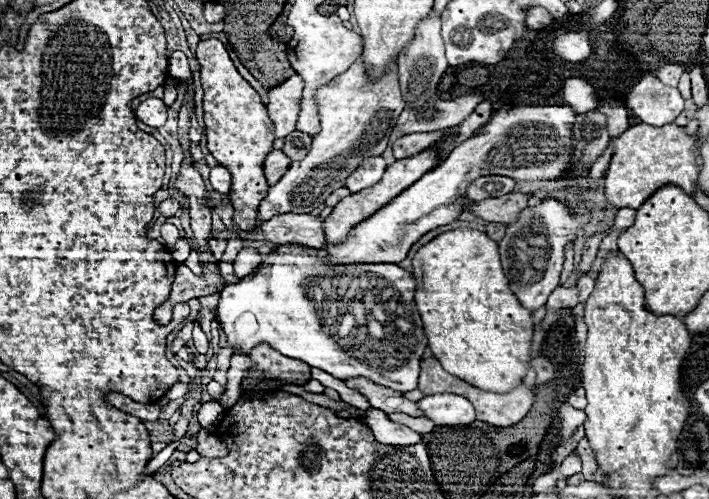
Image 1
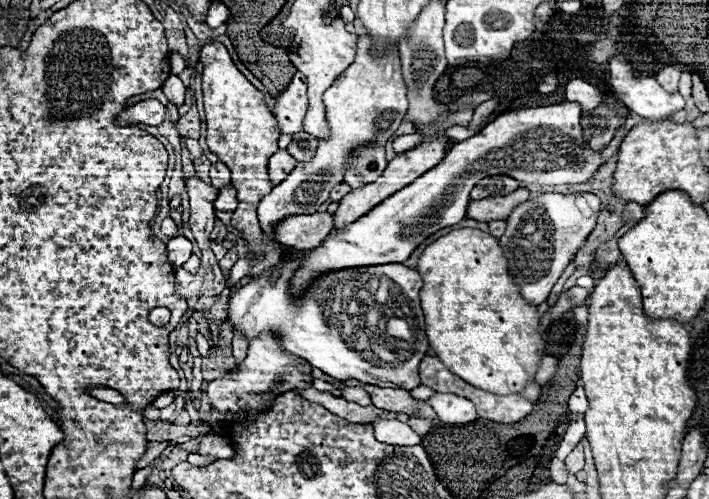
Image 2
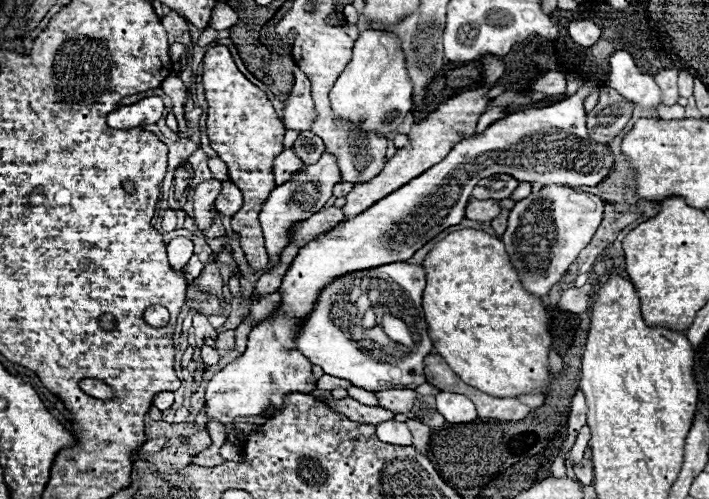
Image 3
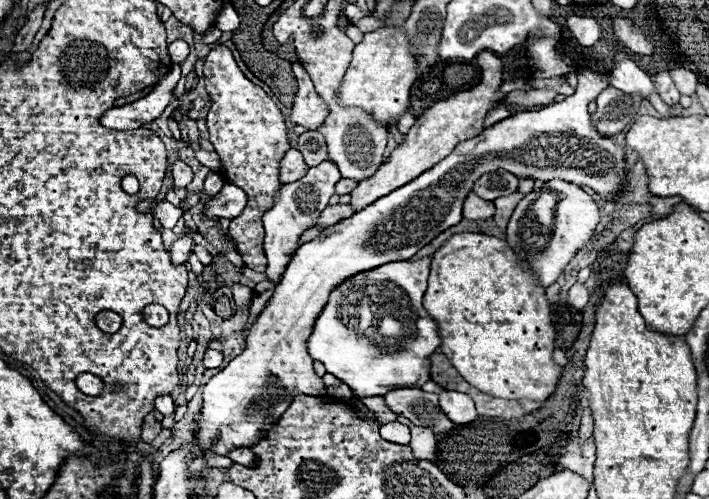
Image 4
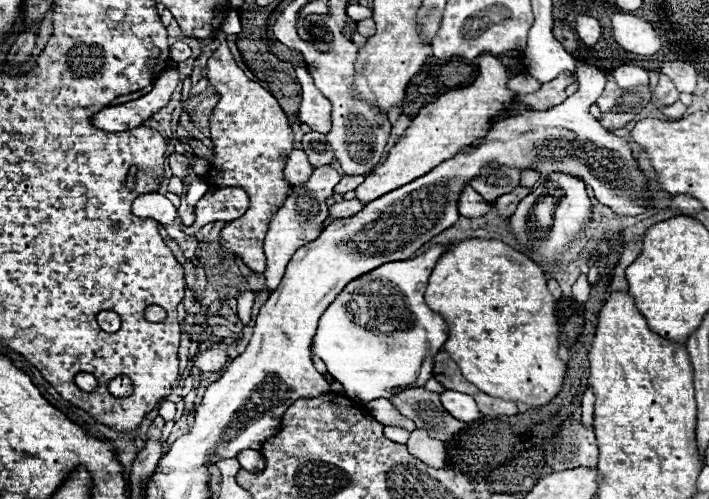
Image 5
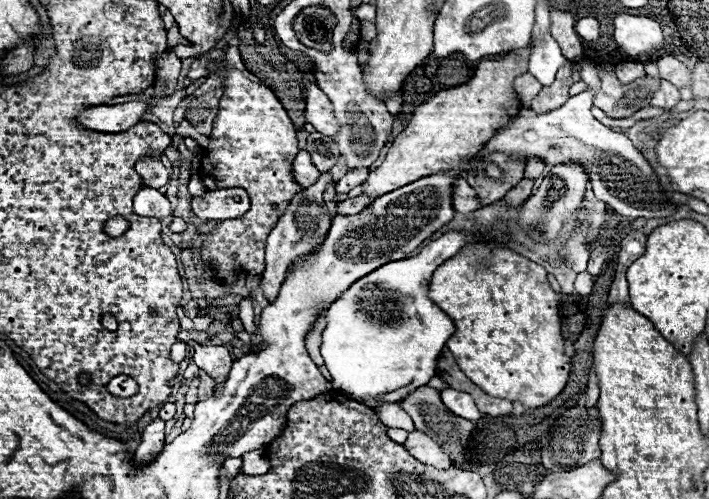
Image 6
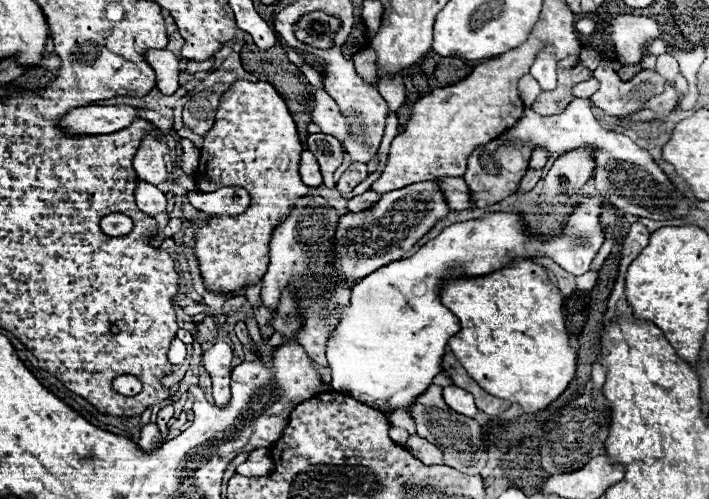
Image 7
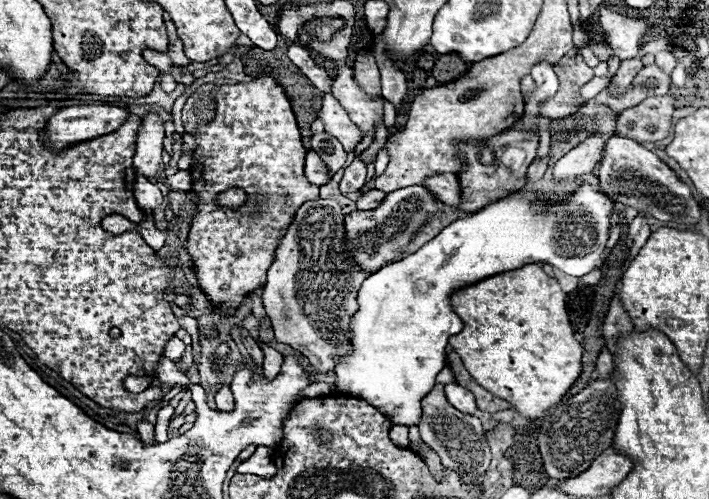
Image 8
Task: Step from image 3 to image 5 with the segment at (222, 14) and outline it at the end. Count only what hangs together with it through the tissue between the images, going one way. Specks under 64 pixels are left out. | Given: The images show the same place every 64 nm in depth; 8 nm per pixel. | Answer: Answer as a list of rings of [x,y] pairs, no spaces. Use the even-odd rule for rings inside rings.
[[[230,8],[230,10],[228,10],[228,14],[226,14],[226,18],[224,18],[220,29],[226,34],[238,34],[241,32],[240,15],[235,9]]]

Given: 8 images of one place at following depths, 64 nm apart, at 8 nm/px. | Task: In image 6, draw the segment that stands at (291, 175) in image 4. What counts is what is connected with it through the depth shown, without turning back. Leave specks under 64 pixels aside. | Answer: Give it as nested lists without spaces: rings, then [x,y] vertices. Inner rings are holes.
[[[300,150],[300,152],[298,152],[298,156],[294,158],[292,170],[294,170],[296,182],[298,182],[300,186],[304,186],[304,188],[308,188],[310,184],[314,184],[314,180],[318,180],[318,176],[320,176],[320,170],[312,164],[310,154],[308,154],[306,150]]]

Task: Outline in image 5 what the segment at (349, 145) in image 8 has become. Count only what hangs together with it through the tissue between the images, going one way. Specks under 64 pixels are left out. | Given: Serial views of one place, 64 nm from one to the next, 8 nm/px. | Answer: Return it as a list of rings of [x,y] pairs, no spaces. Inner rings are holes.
[[[296,68],[296,76],[302,86],[302,98],[304,98],[300,112],[298,112],[298,120],[308,124],[316,132],[326,134],[326,130],[332,128],[330,100],[326,100],[326,96],[322,96],[322,92],[318,92],[318,88],[314,86],[312,76],[306,68]]]

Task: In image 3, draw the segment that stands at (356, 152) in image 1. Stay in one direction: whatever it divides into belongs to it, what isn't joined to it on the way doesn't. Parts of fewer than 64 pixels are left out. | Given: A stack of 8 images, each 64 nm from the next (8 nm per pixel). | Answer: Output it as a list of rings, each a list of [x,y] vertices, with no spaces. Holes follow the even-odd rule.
[[[364,30],[354,44],[354,56],[336,80],[330,92],[332,108],[338,116],[346,116],[360,128],[392,134],[412,108],[412,82],[408,78],[406,60],[400,38],[392,32]],[[324,152],[316,164],[304,166],[294,176],[294,180],[284,182],[272,190],[272,194],[268,196],[266,204],[260,210],[260,224],[266,238],[266,252],[272,262],[268,272],[272,272],[280,264],[280,254],[284,252],[286,246],[290,246],[290,228],[294,228],[294,220],[306,220],[306,216],[312,216],[314,212],[322,210],[326,200],[332,196],[334,184],[338,182],[340,182],[340,170],[338,170],[336,158]]]

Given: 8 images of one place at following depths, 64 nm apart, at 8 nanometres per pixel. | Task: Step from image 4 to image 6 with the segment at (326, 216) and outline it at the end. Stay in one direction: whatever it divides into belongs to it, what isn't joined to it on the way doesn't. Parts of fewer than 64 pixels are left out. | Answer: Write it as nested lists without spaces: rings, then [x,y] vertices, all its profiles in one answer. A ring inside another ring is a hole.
[[[356,196],[356,198],[348,198],[348,200],[340,202],[336,210],[338,210],[338,214],[358,214],[370,204],[372,204],[370,196]]]

